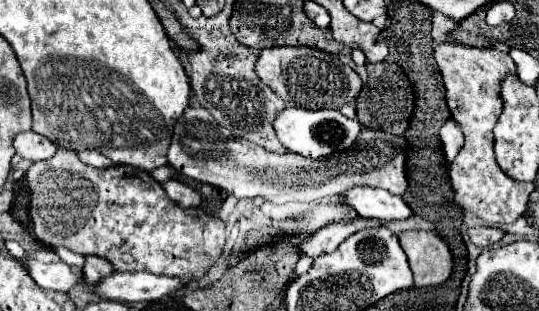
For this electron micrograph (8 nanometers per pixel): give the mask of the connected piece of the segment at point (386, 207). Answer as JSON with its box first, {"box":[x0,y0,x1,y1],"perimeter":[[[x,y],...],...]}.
{"box":[340,186,412,222],"perimeter":[[[352,186],[346,194],[340,196],[340,202],[364,218],[378,218],[382,222],[406,220],[412,216],[412,210],[400,196],[374,186]]]}

